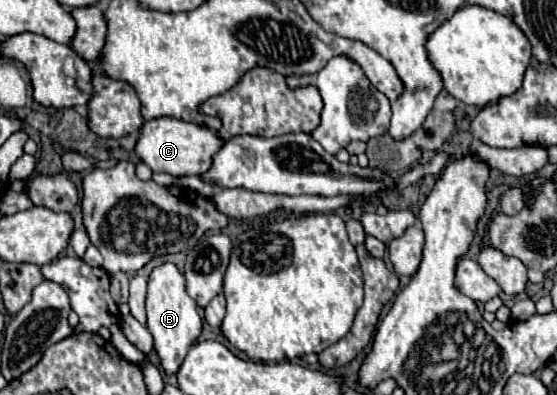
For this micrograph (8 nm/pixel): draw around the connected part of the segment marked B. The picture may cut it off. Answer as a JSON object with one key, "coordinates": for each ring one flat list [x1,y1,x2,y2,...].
{"coordinates":[[166,263,156,267,148,279,148,297,146,297,146,313,148,313,148,331,154,337,154,351,160,359,162,371,166,375,178,373,186,353,198,341,202,333,202,319,196,311,194,299,186,293,184,275,176,269,176,265]]}

